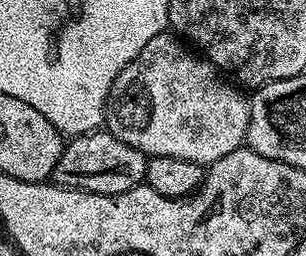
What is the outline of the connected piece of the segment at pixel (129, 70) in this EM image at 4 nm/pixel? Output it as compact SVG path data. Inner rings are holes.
M164 31L149 42L113 81L106 101L106 130L123 143L136 147L148 157L168 155L208 166L224 158L245 142L248 131L250 100L242 95L208 59L189 48L176 34Z

